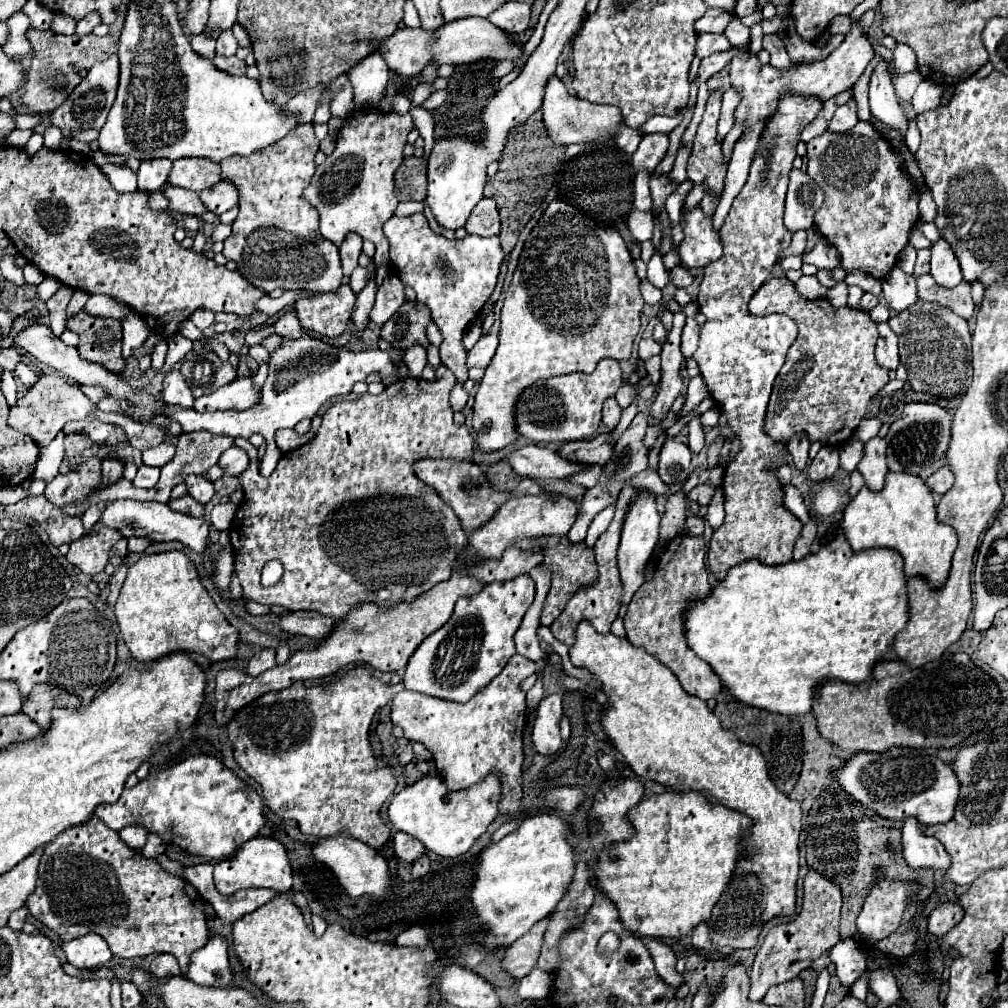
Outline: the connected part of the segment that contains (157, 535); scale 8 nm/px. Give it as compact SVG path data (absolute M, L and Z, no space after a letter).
M112 501L108 507L102 511L98 523L120 529L124 537L148 537L152 541L180 541L186 547L194 549L196 553L204 551L204 543L208 539L208 523L206 519L194 519L190 515L182 515L172 511L166 503L156 503L156 501Z

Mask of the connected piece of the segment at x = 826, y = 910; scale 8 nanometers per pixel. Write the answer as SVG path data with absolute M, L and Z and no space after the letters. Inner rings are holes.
M808 869L804 877L804 901L802 911L788 923L776 925L768 931L764 937L762 947L756 953L754 965L752 965L752 991L750 999L762 999L770 985L790 981L798 977L798 973L812 965L814 959L818 959L824 951L834 947L840 939L838 933L838 919L840 919L840 905L842 905L842 893L836 883L832 883L828 877L820 875L816 869Z

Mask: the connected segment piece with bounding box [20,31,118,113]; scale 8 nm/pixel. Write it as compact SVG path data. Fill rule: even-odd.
M28 31L28 39L32 43L34 57L30 65L30 79L26 79L24 89L20 93L20 103L26 113L46 113L60 107L66 101L66 97L74 91L74 87L86 77L86 73L94 63L104 61L118 51L118 45L110 35L96 37L94 33L88 33L80 37L80 35L60 35L54 31L38 35L38 31Z

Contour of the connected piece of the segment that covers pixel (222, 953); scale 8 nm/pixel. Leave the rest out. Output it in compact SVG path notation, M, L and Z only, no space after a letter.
M212 935L210 941L194 951L188 967L188 979L204 987L230 987L234 973L228 961L228 943L222 935Z

